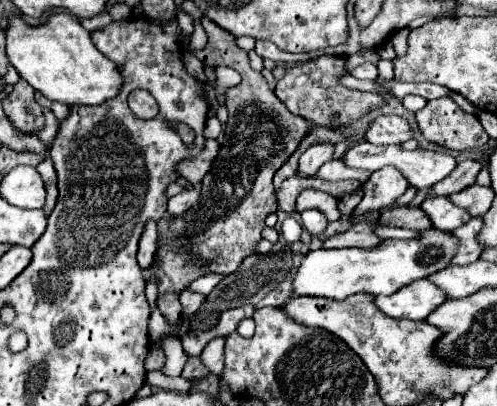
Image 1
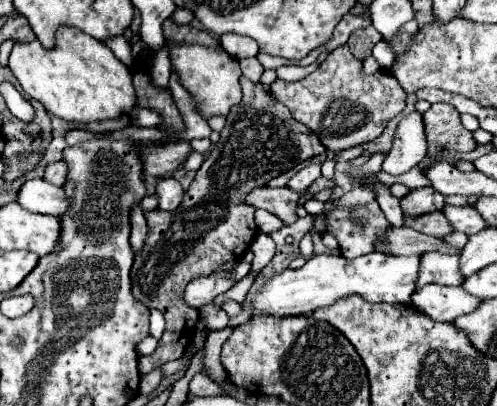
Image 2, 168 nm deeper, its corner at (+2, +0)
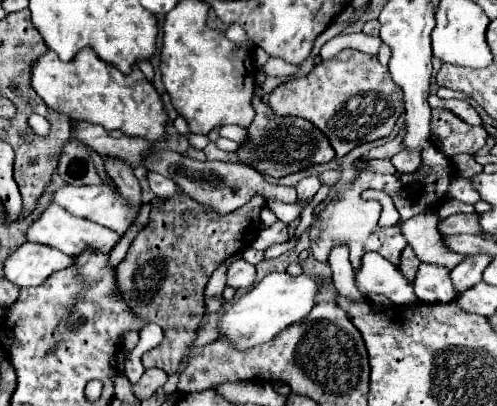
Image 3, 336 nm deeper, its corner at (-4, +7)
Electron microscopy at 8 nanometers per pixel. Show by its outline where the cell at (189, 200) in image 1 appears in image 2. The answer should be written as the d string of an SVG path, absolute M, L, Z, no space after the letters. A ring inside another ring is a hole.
M166 177L166 179L158 181L156 197L158 197L158 207L160 209L174 211L184 197L184 189L180 187L180 183L174 177Z

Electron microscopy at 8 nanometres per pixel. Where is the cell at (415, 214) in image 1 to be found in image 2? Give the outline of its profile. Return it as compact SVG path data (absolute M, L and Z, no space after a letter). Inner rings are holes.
M436 211L436 213L428 213L428 215L422 215L420 219L404 219L406 225L410 225L412 229L420 231L420 233L426 233L426 235L434 235L434 237L446 237L450 233L454 233L452 229L452 223L446 219L446 215L442 211Z

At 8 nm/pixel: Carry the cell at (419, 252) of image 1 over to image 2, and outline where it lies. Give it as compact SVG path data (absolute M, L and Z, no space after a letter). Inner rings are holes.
M368 253L356 259L344 259L342 255L312 255L300 269L286 269L266 281L252 299L252 317L298 317L310 315L320 307L332 305L336 299L356 293L370 303L410 303L416 289L420 257L396 257L386 253Z

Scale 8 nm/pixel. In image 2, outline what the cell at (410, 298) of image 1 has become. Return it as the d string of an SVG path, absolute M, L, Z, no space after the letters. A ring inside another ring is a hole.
M428 285L412 295L412 305L436 321L454 321L460 315L476 311L480 303L478 297L470 295L462 287Z

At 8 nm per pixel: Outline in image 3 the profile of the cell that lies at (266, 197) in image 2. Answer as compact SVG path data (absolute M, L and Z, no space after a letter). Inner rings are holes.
M162 150L162 152L150 152L144 158L144 166L152 172L160 172L162 176L168 176L176 180L180 190L188 194L190 198L212 206L216 212L226 214L232 212L240 206L244 206L252 196L262 196L264 200L278 200L278 202L296 202L296 190L292 186L282 186L282 184L270 184L260 172L256 172L250 166L244 164L232 164L232 162L198 162L188 156L182 156L172 150Z

